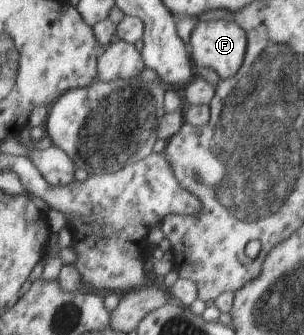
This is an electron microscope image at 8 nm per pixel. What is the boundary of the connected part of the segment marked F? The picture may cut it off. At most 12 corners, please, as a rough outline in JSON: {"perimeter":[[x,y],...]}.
{"perimeter":[[231,17],[199,20],[190,57],[229,79],[243,65],[247,34]]}

